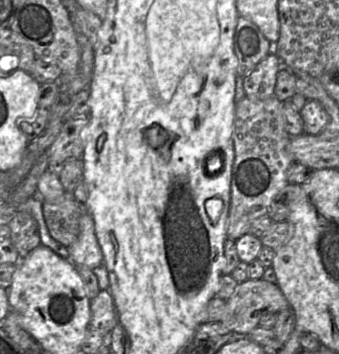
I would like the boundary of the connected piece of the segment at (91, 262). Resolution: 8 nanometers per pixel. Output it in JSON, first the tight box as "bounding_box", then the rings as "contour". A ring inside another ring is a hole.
{"bounding_box":[67,213,103,270],"contour":[[[89,213],[81,214],[79,235],[67,249],[75,266],[93,270],[103,265],[103,253],[95,234],[94,220]]]}

